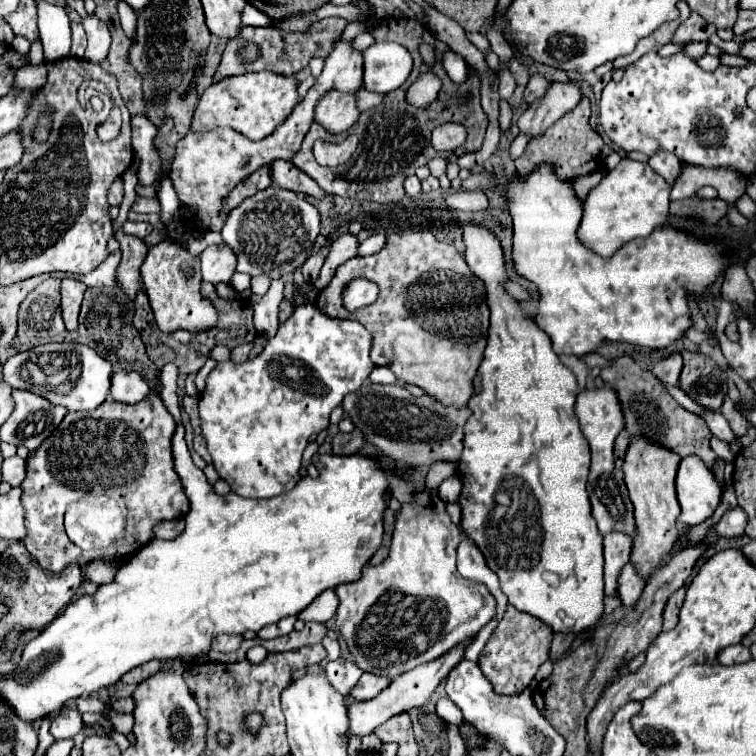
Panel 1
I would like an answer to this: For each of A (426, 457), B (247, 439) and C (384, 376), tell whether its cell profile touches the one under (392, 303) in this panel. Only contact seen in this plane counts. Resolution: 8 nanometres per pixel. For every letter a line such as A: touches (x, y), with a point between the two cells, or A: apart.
A: touches (444, 403)
B: touches (351, 319)
C: touches (388, 368)

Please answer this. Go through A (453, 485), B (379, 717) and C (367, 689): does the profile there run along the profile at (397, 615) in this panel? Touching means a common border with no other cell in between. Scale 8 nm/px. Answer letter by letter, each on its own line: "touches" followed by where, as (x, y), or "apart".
A: touches (439, 497)
B: touches (428, 662)
C: touches (377, 674)

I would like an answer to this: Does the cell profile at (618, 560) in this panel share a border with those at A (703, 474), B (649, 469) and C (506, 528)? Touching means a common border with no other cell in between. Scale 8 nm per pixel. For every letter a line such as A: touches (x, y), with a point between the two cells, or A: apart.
A: apart
B: touches (631, 549)
C: touches (602, 566)

